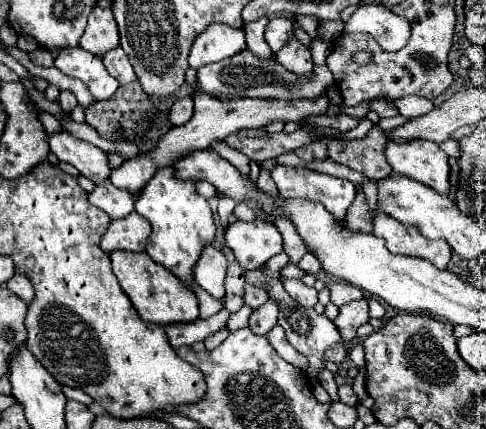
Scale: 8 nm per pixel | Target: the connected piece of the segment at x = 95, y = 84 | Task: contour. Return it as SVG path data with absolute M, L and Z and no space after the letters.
M81 47L61 49L55 57L55 67L65 75L83 81L95 99L109 99L119 87L119 83L107 73L101 57L83 51Z

